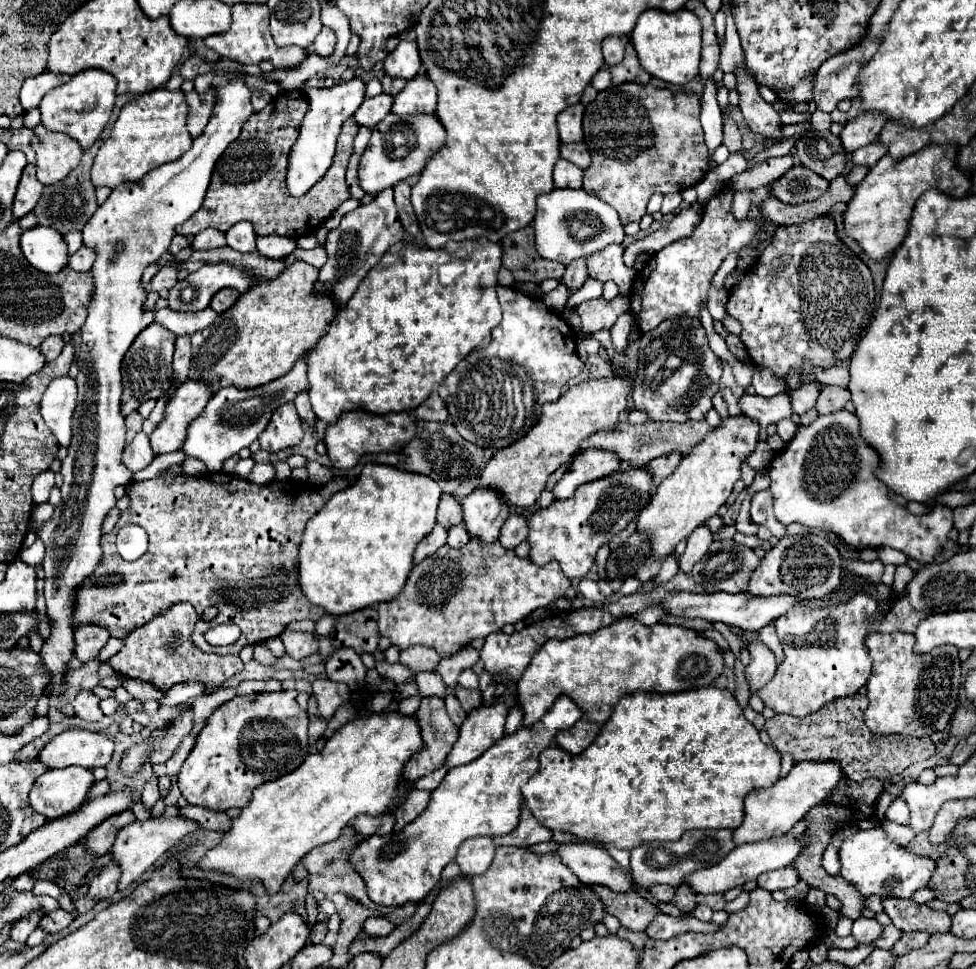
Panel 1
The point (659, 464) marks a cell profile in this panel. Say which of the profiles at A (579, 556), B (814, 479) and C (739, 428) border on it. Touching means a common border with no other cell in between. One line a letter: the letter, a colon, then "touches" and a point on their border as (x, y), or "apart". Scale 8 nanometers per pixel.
A: touches (651, 476)
B: apart
C: touches (671, 472)

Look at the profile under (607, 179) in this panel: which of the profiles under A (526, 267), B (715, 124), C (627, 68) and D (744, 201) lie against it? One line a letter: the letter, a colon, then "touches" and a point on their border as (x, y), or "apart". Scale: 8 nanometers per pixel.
A: apart
B: touches (703, 134)
C: touches (631, 82)
D: apart

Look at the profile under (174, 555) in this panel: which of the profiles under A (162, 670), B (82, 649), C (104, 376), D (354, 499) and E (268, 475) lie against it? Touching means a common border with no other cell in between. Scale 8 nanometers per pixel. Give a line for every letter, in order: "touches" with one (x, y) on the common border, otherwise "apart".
A: touches (165, 612)
B: touches (97, 624)
C: touches (87, 579)
D: touches (298, 551)
E: touches (260, 483)

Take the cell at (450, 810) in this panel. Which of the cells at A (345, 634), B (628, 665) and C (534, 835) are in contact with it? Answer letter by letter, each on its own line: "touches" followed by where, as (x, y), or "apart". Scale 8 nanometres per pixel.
A: apart
B: touches (550, 707)
C: touches (513, 828)

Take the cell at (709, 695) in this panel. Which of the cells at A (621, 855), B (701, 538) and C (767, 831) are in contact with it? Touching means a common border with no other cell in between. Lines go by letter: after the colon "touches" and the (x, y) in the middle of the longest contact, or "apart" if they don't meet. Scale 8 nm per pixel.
A: touches (616, 847)
B: apart
C: touches (744, 799)

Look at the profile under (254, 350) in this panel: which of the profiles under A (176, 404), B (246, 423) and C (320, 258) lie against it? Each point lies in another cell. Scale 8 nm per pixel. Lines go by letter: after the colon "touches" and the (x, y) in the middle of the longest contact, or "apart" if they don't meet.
A: touches (204, 382)
B: touches (261, 384)
C: touches (304, 262)

